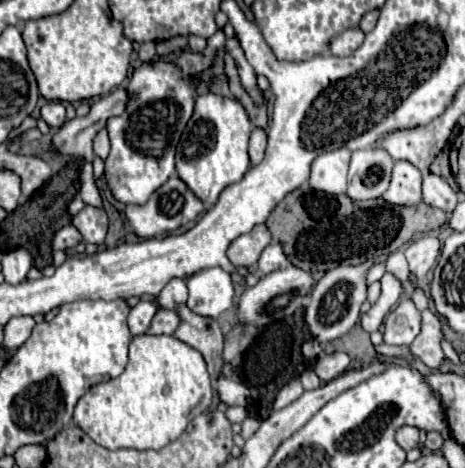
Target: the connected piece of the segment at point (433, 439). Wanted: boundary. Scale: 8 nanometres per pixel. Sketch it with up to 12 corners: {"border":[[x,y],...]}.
{"border":[[440,432],[426,434],[424,448],[436,452],[444,438]]}

